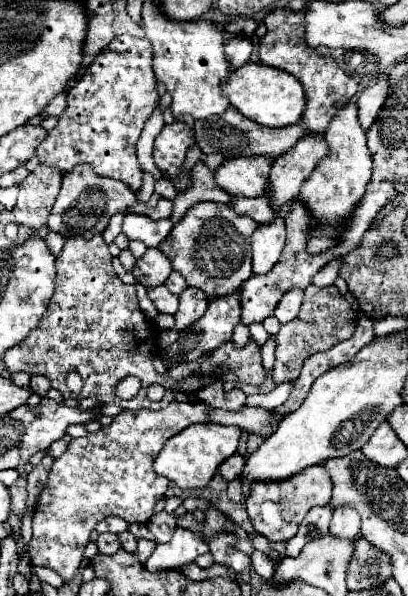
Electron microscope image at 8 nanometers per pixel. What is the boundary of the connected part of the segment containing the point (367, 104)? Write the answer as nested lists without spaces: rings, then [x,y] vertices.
[[[380,79],[374,85],[366,87],[358,97],[358,119],[364,129],[370,129],[372,121],[376,119],[380,107],[384,105],[388,95],[388,81]]]

